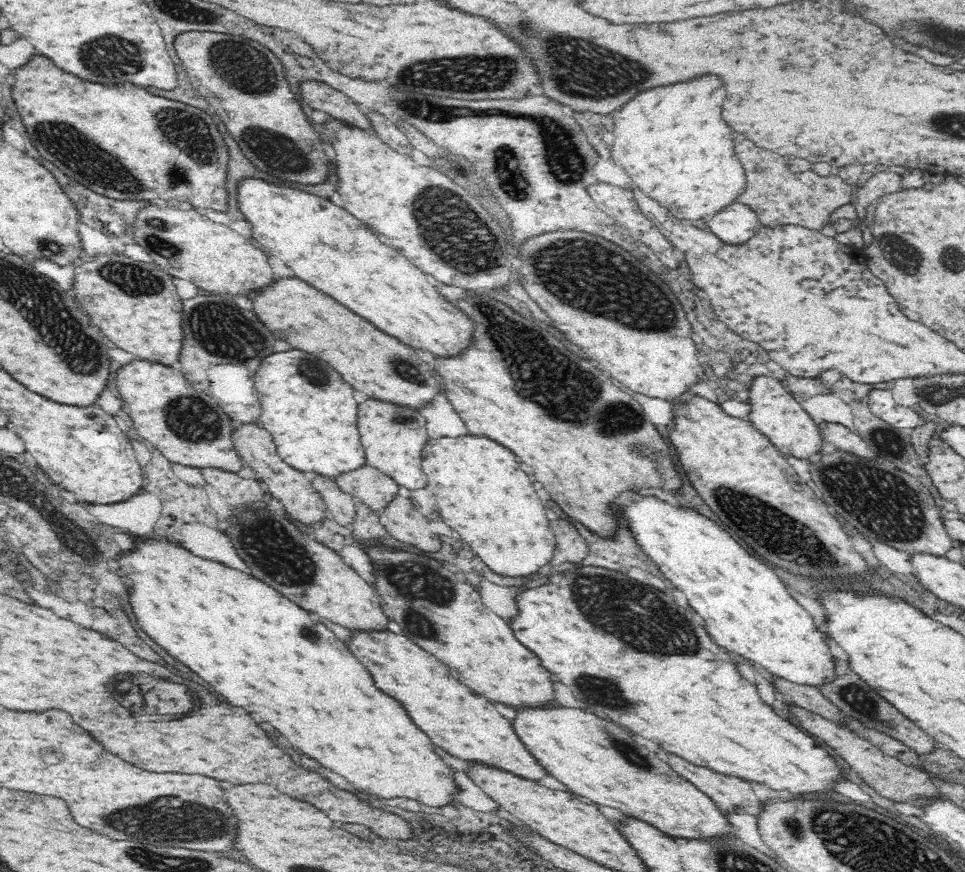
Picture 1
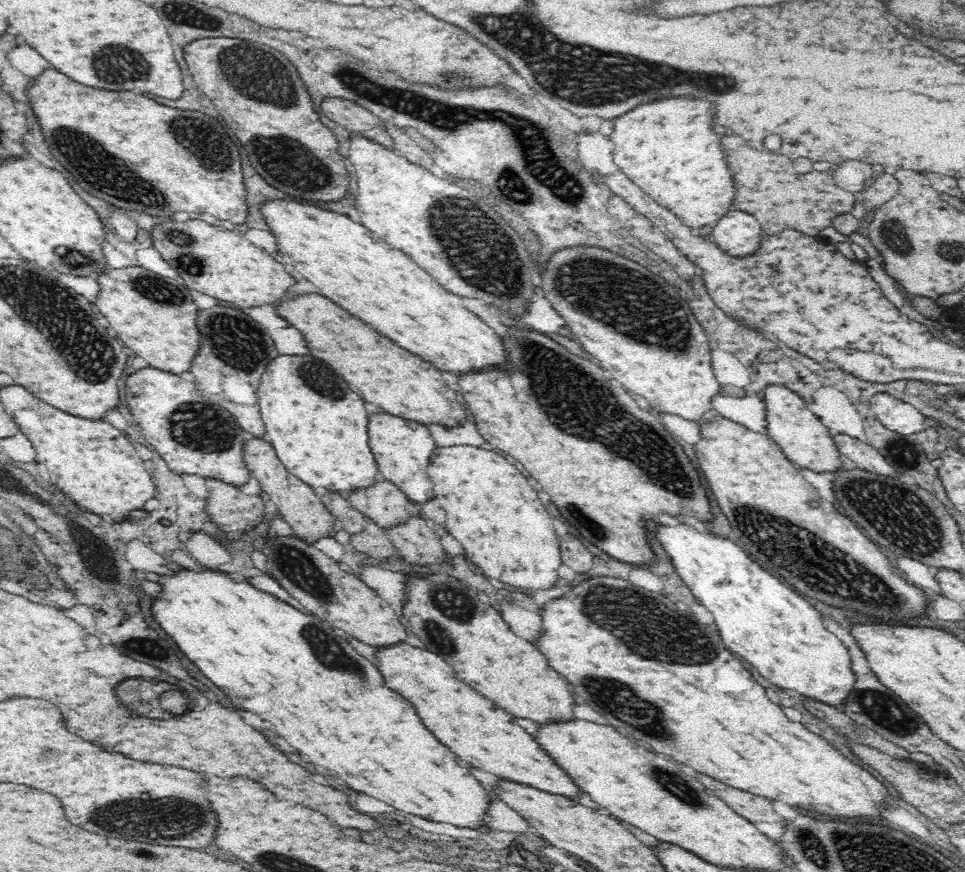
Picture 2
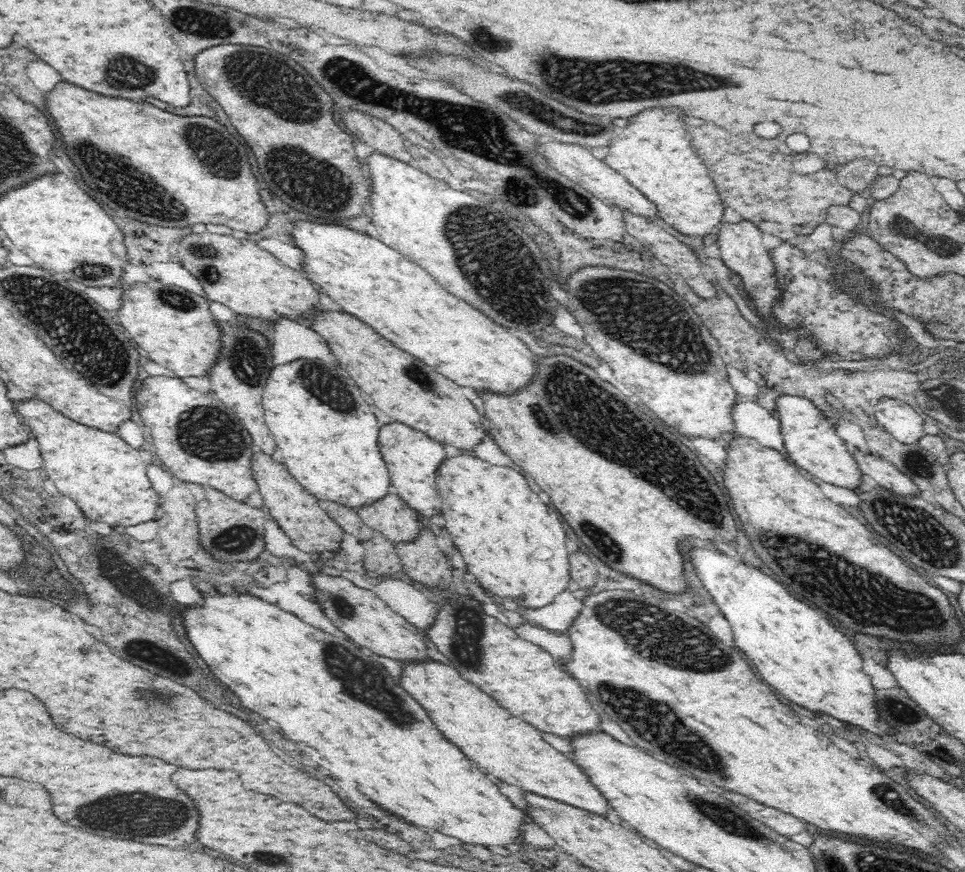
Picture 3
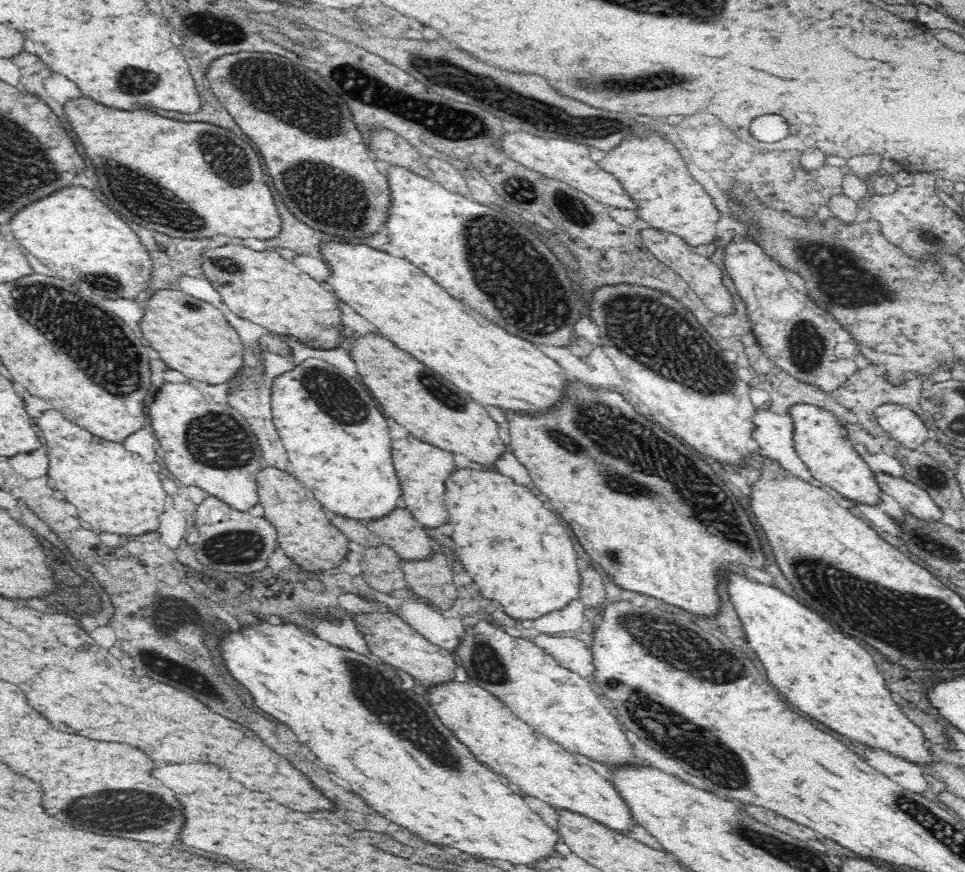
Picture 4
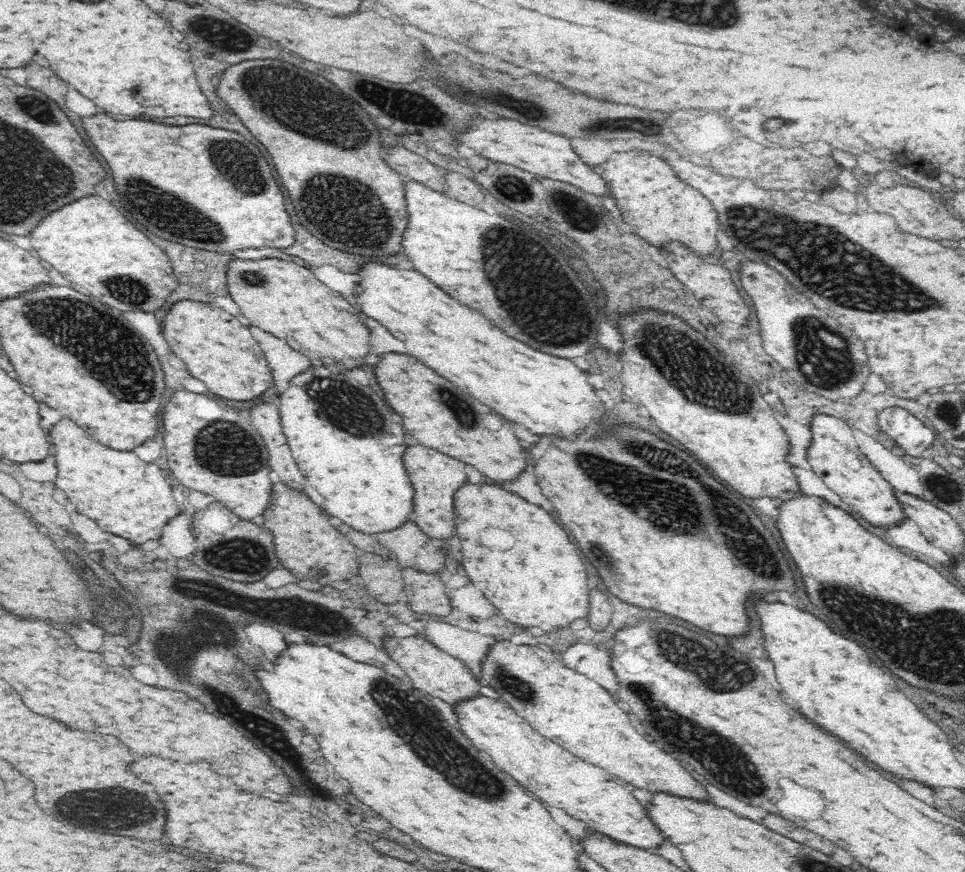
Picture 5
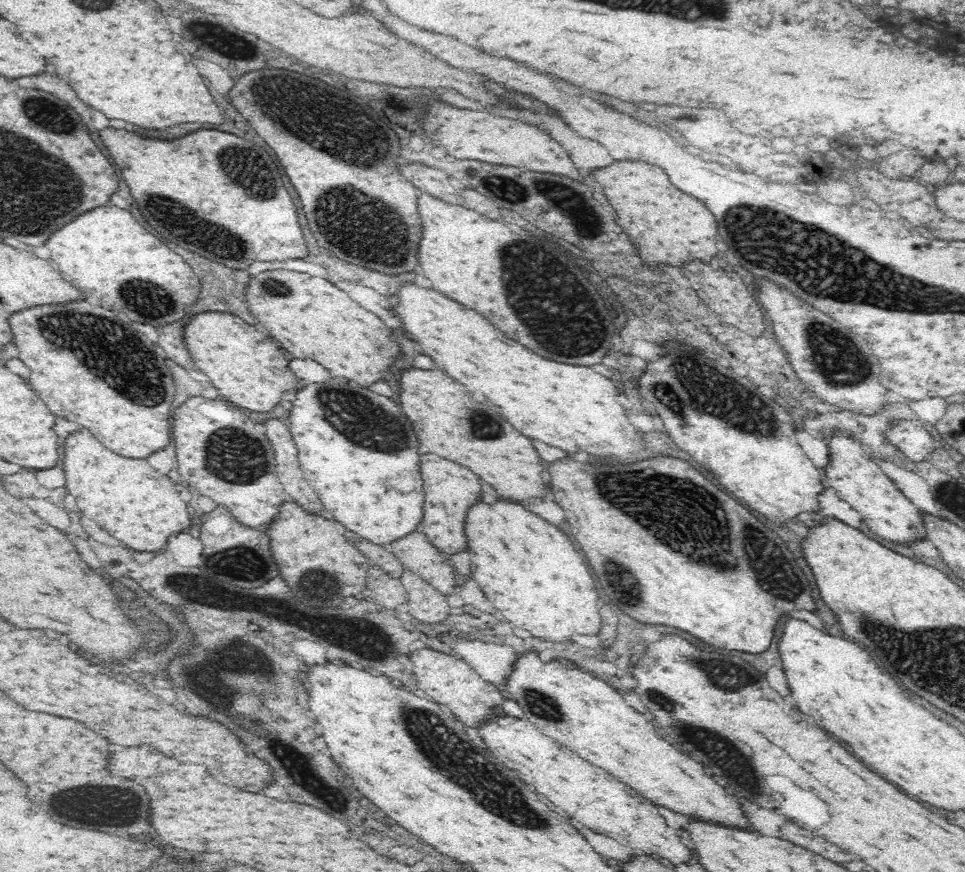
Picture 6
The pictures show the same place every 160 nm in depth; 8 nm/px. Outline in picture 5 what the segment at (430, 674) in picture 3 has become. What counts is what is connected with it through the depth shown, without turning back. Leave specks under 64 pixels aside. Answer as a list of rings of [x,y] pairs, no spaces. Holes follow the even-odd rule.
[[[478,696],[478,698],[466,700],[456,707],[456,715],[460,717],[460,727],[464,729],[464,734],[472,739],[474,746],[492,756],[492,760],[502,770],[520,781],[524,788],[546,806],[562,809],[576,820],[585,822],[593,832],[613,839],[617,843],[649,850],[650,848],[660,848],[662,844],[669,841],[666,834],[661,832],[656,823],[652,821],[648,808],[644,806],[641,796],[634,788],[618,784],[615,775],[574,756],[553,740],[542,736],[504,700]]]

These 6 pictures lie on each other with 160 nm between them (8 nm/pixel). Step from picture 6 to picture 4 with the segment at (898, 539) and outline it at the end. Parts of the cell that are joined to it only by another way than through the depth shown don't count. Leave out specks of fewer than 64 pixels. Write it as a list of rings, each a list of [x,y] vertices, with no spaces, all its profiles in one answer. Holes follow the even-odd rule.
[[[810,404],[792,406],[790,411],[790,416],[794,420],[796,452],[812,471],[812,475],[820,479],[826,489],[839,493],[851,504],[880,504],[884,493],[874,476],[875,472],[872,472],[862,454],[856,450],[855,443],[850,441],[848,429],[842,426],[842,422],[831,411]]]

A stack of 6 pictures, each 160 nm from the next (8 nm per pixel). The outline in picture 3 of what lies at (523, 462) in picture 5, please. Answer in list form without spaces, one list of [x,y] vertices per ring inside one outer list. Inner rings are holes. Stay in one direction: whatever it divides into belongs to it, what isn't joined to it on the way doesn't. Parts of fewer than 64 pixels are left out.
[[[320,311],[308,326],[324,336],[341,364],[341,371],[348,372],[346,376],[358,383],[358,387],[393,422],[405,424],[440,444],[470,454],[490,437],[483,414],[468,400],[463,387],[397,348],[370,325],[366,326],[365,322],[346,312]]]

